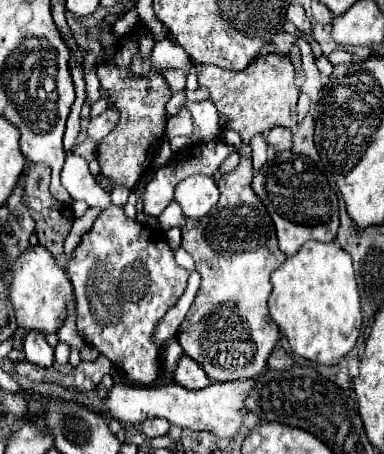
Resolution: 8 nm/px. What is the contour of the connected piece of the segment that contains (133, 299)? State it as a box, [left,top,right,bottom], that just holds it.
[67,205,189,387]

